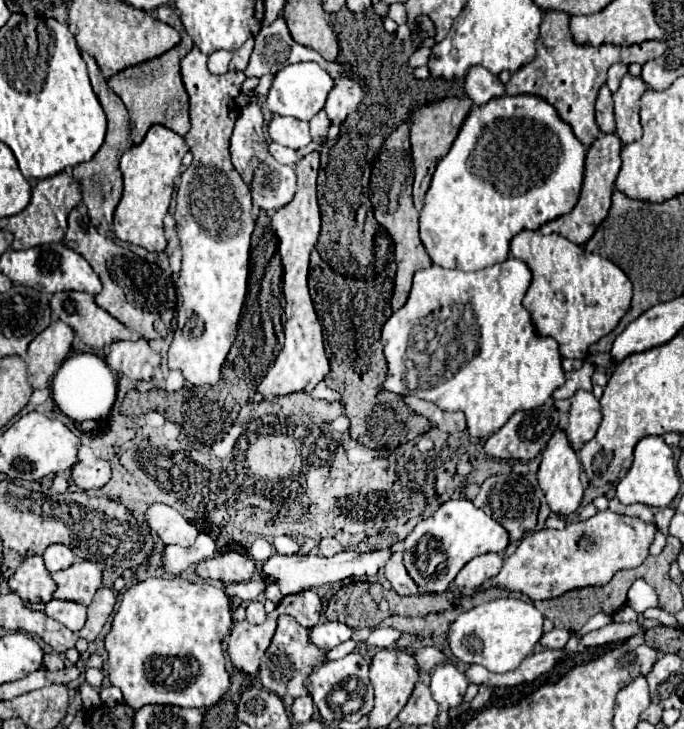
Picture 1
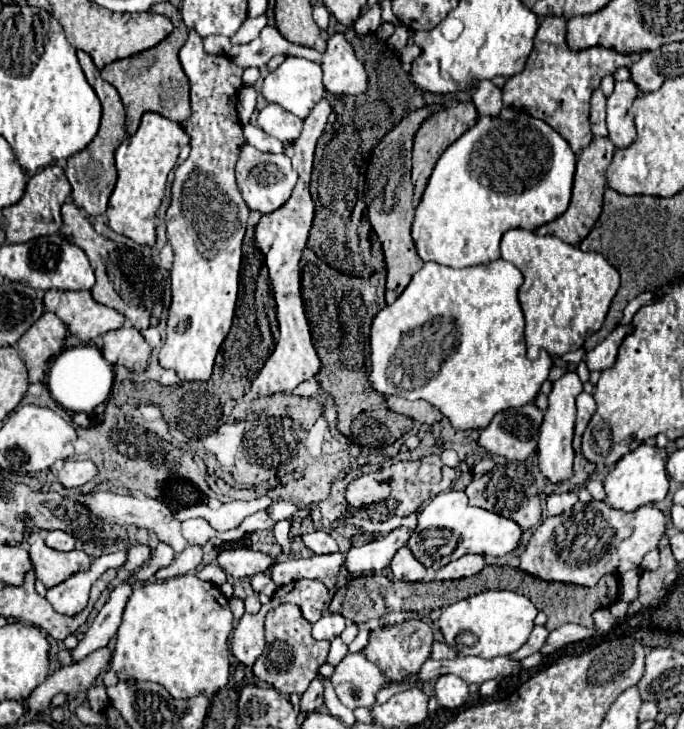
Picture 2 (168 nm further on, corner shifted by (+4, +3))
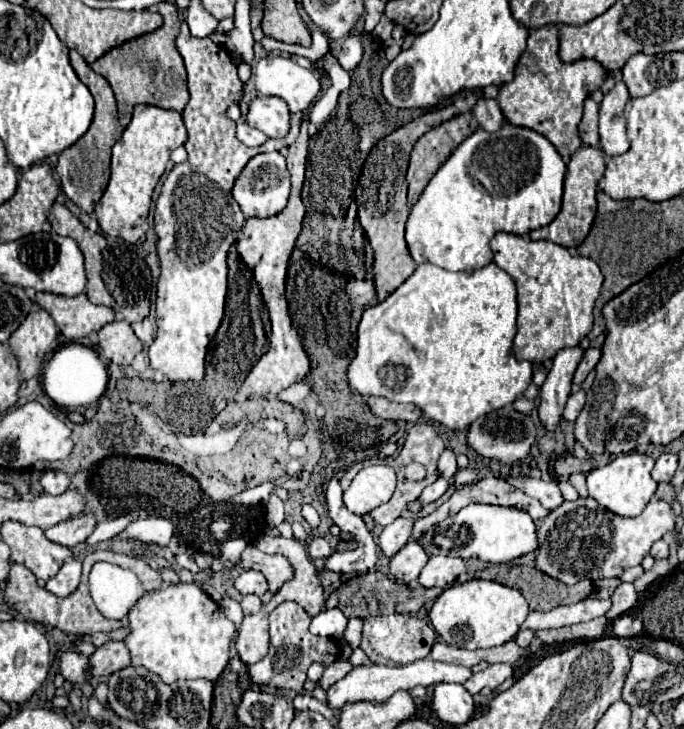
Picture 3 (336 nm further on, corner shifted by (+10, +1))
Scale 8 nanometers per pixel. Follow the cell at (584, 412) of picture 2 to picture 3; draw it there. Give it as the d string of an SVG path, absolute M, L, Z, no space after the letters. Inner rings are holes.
M580 389L578 393L572 393L572 395L568 397L568 403L566 403L566 407L564 407L564 419L566 419L566 421L574 423L574 421L578 419L578 415L580 415L580 411L582 411L582 407L584 407L584 399L586 399L586 395L584 395L582 389Z

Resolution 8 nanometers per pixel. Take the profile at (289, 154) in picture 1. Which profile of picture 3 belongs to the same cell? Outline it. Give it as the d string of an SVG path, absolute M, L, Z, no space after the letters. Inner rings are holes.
M238 119L236 137L238 137L244 145L248 145L248 147L260 147L260 145L264 145L264 143L268 141L268 137L266 137L262 131L250 127L244 119Z

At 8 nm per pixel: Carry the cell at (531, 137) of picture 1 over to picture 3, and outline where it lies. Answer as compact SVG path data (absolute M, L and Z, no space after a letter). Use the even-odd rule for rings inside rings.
M504 121L496 133L488 133L484 129L474 131L442 163L410 211L406 223L406 243L412 259L416 263L438 265L446 271L474 271L486 267L492 261L490 239L498 231L526 235L548 225L558 215L562 205L564 175L566 165L556 147L532 129Z

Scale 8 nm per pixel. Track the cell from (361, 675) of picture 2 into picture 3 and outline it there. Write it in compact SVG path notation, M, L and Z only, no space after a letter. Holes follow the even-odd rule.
M430 657L418 659L410 665L370 665L370 667L354 667L346 677L342 677L340 681L336 681L326 693L328 693L328 707L332 709L342 709L346 703L356 703L356 701L372 701L372 703L382 703L388 697L392 697L396 691L404 689L410 691L416 685L422 687L430 687L442 681L448 683L464 683L472 677L472 669L470 667L458 667L458 665L450 665L450 663L440 663L440 661L432 661Z

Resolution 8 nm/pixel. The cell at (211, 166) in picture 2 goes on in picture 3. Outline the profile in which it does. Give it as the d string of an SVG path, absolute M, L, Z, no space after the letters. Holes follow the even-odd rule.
M182 21L176 47L184 59L190 89L190 101L182 111L188 129L188 141L184 143L188 159L174 165L156 201L154 231L158 235L162 273L156 285L158 335L148 355L152 369L162 371L170 381L202 381L208 343L224 319L228 249L238 239L238 231L246 221L230 193L232 183L254 155L280 151L293 144L300 133L302 115L291 114L290 130L284 139L268 139L262 147L254 149L246 147L236 137L234 121L226 117L226 109L242 99L244 87L228 51L214 45L210 37L192 37L186 21Z

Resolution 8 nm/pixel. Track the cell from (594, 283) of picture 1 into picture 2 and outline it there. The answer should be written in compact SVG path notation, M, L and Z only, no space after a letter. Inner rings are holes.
M526 229L506 231L500 241L500 253L504 261L514 263L524 275L518 295L526 317L526 349L530 359L536 359L540 349L550 355L576 351L600 329L620 287L618 271L600 253L580 251L554 235L540 237Z

